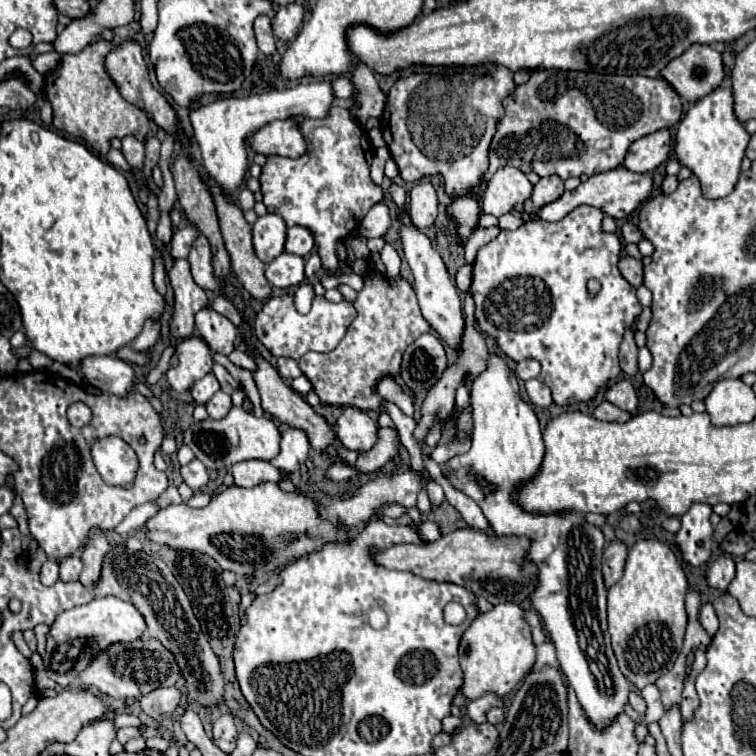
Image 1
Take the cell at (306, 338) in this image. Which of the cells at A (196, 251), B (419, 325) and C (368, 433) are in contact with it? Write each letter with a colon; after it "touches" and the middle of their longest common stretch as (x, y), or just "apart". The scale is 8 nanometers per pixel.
A: apart
B: touches (339, 342)
C: apart

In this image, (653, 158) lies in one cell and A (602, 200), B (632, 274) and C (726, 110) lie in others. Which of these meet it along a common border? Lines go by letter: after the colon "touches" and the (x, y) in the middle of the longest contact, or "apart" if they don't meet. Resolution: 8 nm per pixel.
A: touches (635, 171)
B: apart
C: touches (671, 144)

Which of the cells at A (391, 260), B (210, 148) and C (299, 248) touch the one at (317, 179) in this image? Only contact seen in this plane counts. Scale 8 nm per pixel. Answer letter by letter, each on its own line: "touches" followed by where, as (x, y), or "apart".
A: apart
B: touches (317, 118)
C: touches (307, 229)

